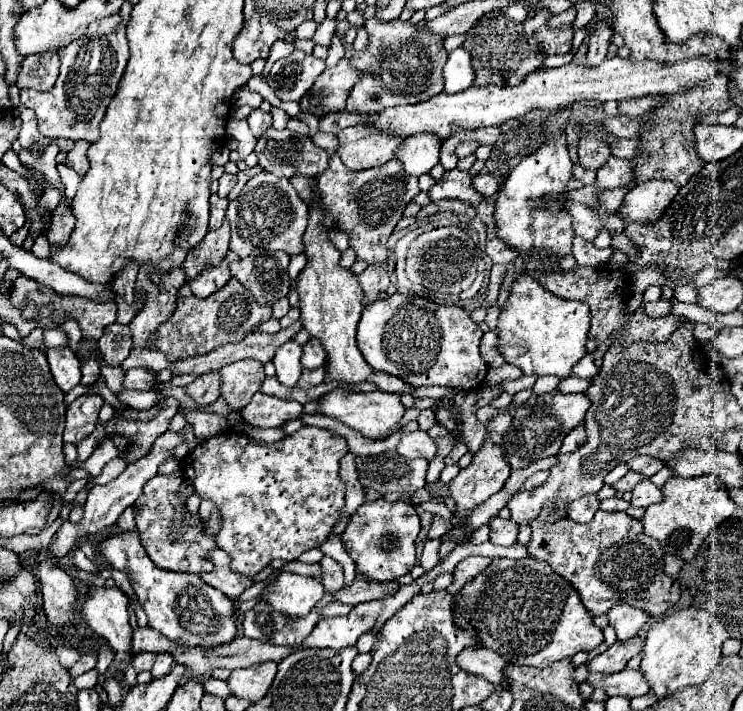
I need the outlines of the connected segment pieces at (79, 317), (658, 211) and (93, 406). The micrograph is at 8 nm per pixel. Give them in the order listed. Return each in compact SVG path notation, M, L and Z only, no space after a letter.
M15 280L13 282L13 292L9 294L11 296L11 304L15 308L23 308L25 302L33 302L37 308L39 308L39 314L37 318L53 318L55 322L65 322L67 318L73 318L77 320L81 332L83 332L83 338L93 338L93 340L99 340L103 330L111 324L115 324L115 316L117 316L117 304L115 302L97 302L97 300L89 300L89 298L77 298L77 296L59 296L51 288L38 284L34 280Z
M671 180L641 182L625 194L623 204L617 208L617 214L625 218L625 224L655 222L667 210L669 202L673 202L677 190L679 188Z
M85 394L79 396L67 408L67 424L63 432L63 440L71 444L83 442L99 422L99 410L103 406L103 398L99 394Z

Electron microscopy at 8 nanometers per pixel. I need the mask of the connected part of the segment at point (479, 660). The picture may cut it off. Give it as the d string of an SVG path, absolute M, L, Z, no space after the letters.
M467 648L459 654L457 662L461 664L463 670L469 670L471 674L479 674L485 680L489 680L491 684L501 684L501 686L509 688L509 682L507 682L507 676L505 676L507 660L501 658L499 654L495 654L493 650Z

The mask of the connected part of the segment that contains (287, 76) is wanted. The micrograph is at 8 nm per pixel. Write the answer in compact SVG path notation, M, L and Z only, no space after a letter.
M295 50L287 58L281 58L273 64L267 84L275 90L275 94L281 100L299 102L305 96L305 92L313 86L313 82L319 78L319 74L323 74L323 70L323 60Z

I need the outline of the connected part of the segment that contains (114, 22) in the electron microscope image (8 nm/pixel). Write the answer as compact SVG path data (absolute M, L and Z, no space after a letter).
M119 14L91 22L85 30L85 38L73 40L69 46L57 50L61 70L55 86L49 92L37 92L31 88L21 90L21 104L31 108L37 116L37 128L45 138L59 140L85 140L89 144L99 138L99 122L103 120L111 98L117 92L123 78L129 46L125 38L125 22Z

